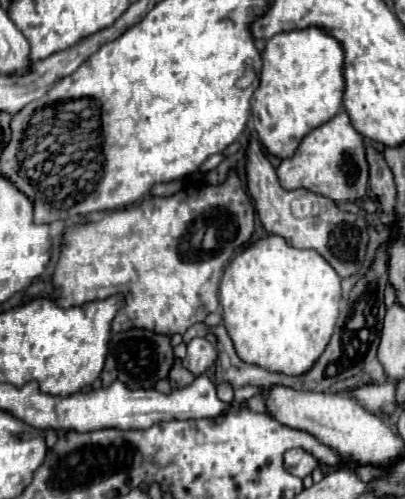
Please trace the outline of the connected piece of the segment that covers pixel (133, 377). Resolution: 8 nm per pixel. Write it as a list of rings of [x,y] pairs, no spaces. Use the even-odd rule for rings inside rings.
[[[128,329],[124,333],[112,335],[104,371],[108,371],[112,381],[122,381],[126,383],[126,387],[154,389],[160,379],[168,377],[174,361],[176,357],[174,357],[168,335],[158,335],[146,329]]]

